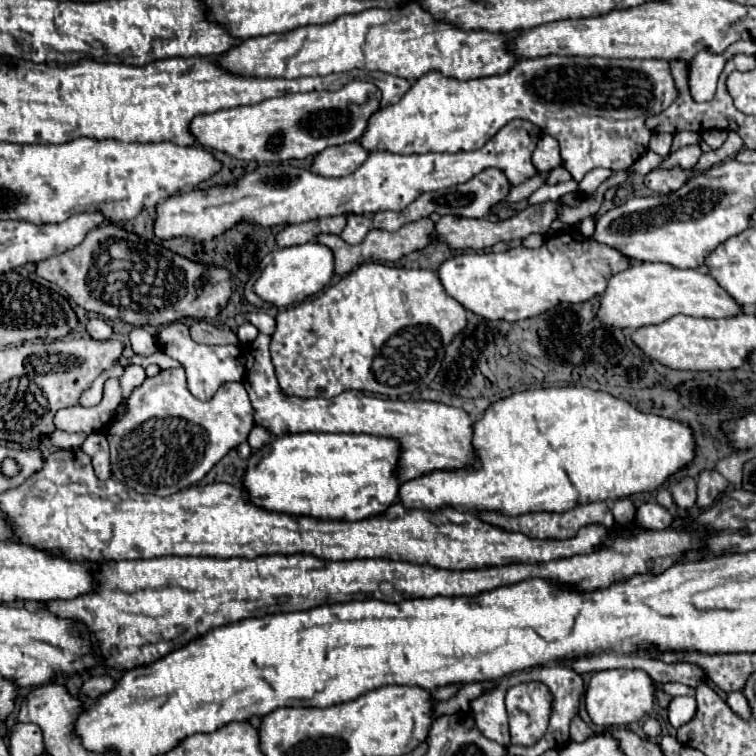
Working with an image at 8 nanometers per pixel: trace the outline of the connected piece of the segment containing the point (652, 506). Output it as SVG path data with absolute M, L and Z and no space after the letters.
M643 503L637 509L637 525L649 531L665 531L673 525L671 513L657 503Z

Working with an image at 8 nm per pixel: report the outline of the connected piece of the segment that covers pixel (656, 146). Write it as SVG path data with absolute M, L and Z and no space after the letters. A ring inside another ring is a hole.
M655 133L651 143L649 143L649 149L655 151L657 155L661 155L661 157L667 157L669 151L671 151L671 143L673 143L671 133Z

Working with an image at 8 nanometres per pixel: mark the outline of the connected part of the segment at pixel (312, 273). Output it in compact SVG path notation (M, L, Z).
M305 243L285 249L275 249L271 263L263 269L259 279L253 285L253 291L267 303L273 303L275 307L289 307L293 303L301 303L307 297L319 293L329 279L333 277L333 253L329 247L321 243Z

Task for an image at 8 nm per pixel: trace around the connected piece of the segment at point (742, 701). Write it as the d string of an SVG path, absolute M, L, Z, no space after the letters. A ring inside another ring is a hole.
M731 691L731 693L727 693L727 705L729 705L735 713L739 713L741 717L747 717L747 715L749 715L749 705L747 705L747 699L745 699L745 695L743 695L741 691Z

